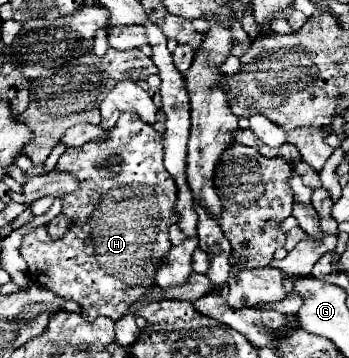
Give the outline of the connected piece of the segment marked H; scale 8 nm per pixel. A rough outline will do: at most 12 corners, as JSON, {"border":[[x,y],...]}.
{"border":[[124,112],[68,148],[80,190],[58,240],[24,236],[30,280],[120,320],[160,300],[176,182],[164,134]]}

